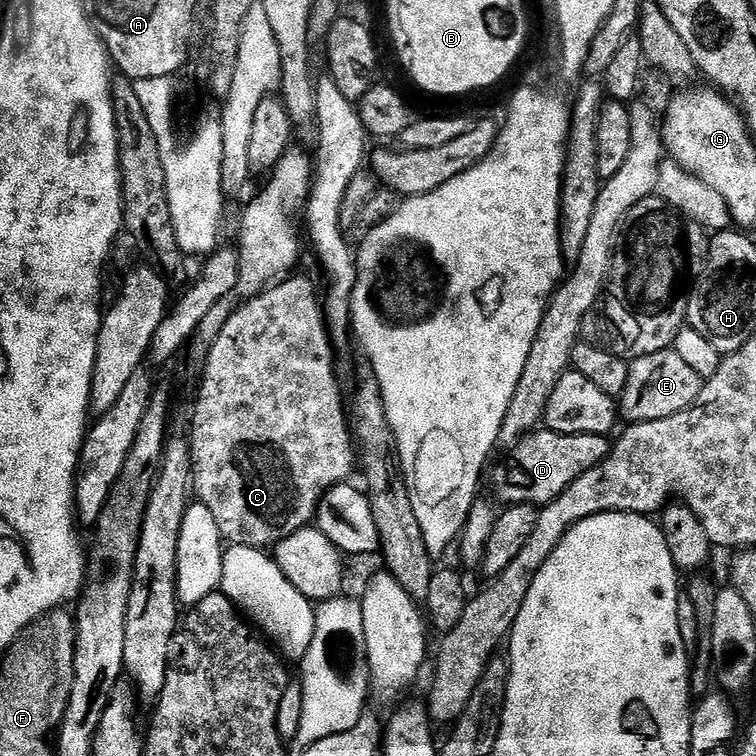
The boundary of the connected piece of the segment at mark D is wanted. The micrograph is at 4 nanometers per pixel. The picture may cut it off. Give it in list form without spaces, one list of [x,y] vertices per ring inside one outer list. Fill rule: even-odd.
[[[537,430],[520,439],[520,443],[511,449],[504,469],[496,476],[496,496],[501,505],[534,504],[543,506],[558,498],[574,478],[586,474],[598,462],[608,457],[610,440],[608,436],[594,434],[574,434],[563,436],[561,432]]]

